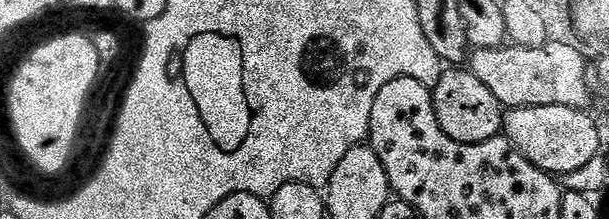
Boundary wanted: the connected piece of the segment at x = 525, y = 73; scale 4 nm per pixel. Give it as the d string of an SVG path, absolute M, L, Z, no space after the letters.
M549 41L537 49L504 45L472 50L469 69L497 97L504 108L565 105L582 111L590 108L591 87L587 84L587 59L571 43Z

